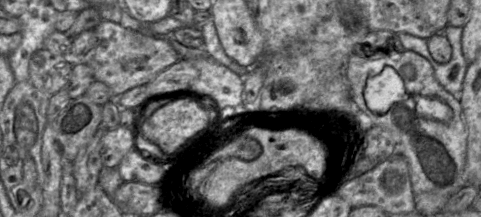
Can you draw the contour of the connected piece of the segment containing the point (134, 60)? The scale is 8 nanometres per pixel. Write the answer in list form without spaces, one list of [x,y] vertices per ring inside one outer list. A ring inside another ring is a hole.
[[[101,20],[94,31],[98,46],[87,64],[92,68],[95,81],[106,84],[115,98],[134,87],[147,85],[159,73],[180,60],[179,54],[167,37],[138,32],[107,20]]]

